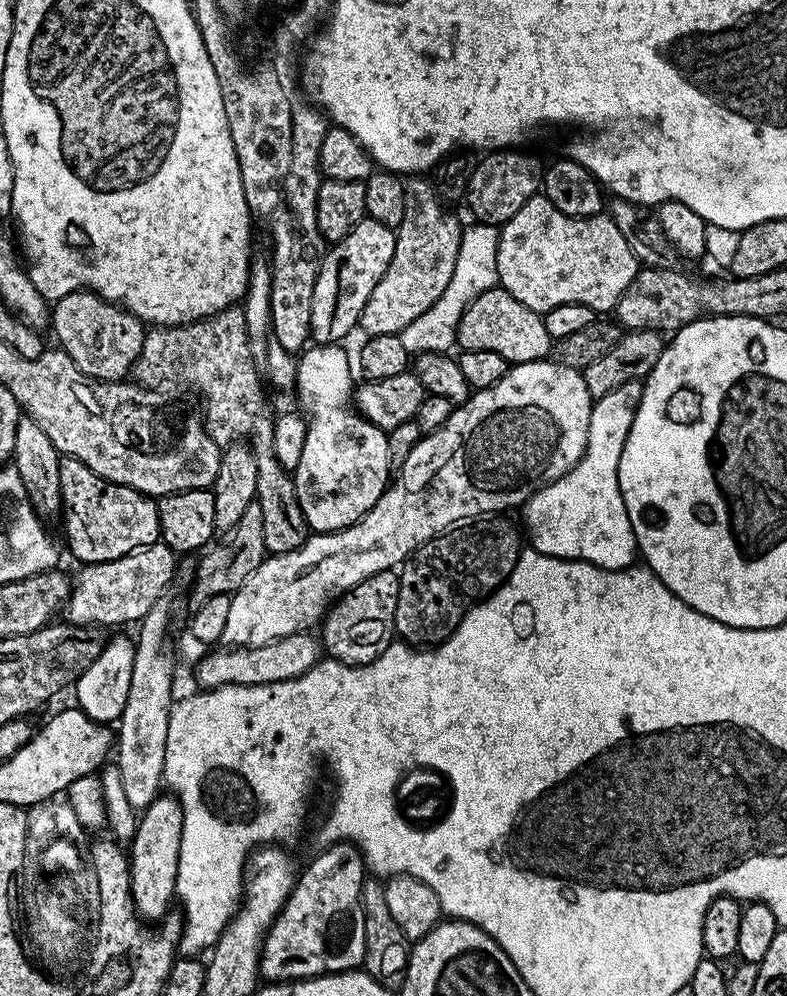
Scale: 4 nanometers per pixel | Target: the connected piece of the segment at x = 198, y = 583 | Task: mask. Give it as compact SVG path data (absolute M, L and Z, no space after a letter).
M259 502L246 506L242 518L238 518L238 526L234 526L221 540L224 540L221 544L213 543L199 557L201 560L196 568L196 581L192 584L193 605L236 592L242 582L246 582L246 578L250 578L250 574L254 574L254 570L258 570L258 566L266 559L266 538L262 538L262 506Z

